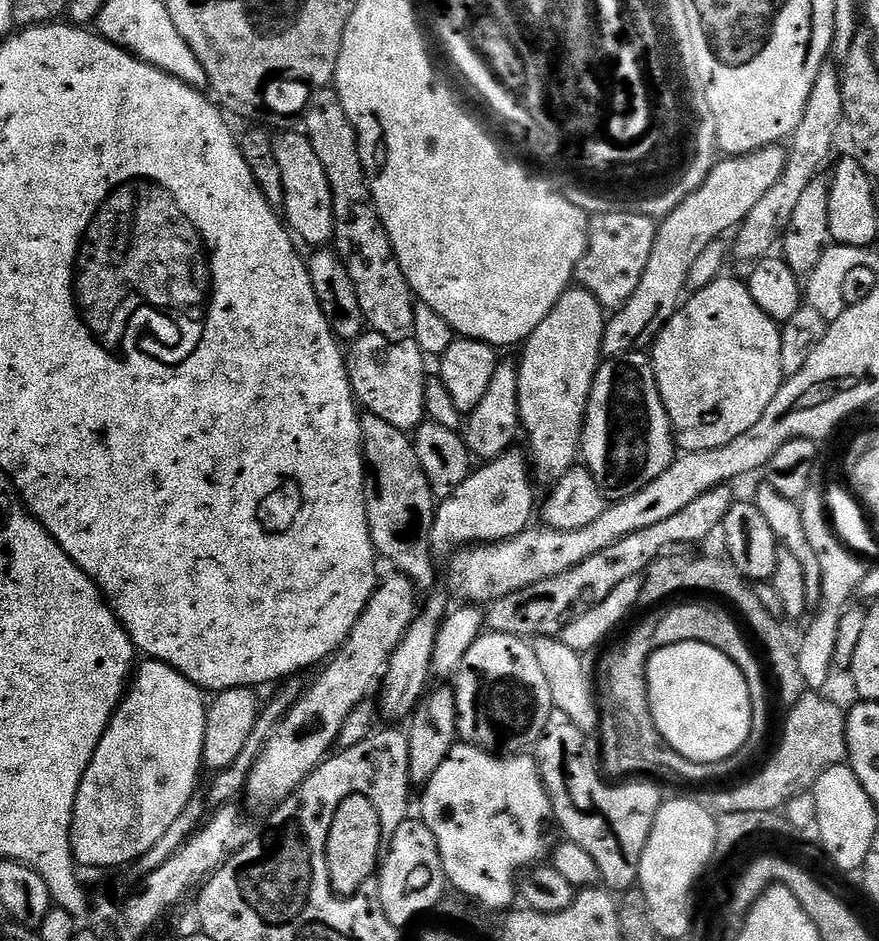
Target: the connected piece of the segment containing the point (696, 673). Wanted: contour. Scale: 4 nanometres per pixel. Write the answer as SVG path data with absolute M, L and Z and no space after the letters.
M678 642L674 646L657 648L648 663L648 697L650 710L661 736L678 754L696 763L722 762L742 750L750 738L752 699L750 686L738 670L735 660L726 658L722 650L702 642Z

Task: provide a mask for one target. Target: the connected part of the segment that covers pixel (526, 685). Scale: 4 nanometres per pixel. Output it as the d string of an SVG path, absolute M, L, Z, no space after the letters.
M485 631L477 638L474 646L466 650L466 658L462 658L462 666L455 674L454 691L459 739L465 744L477 744L487 752L520 754L531 749L542 738L546 722L550 722L550 714L554 711L550 685L546 682L546 674L538 662L538 654L534 654L527 639L510 634Z

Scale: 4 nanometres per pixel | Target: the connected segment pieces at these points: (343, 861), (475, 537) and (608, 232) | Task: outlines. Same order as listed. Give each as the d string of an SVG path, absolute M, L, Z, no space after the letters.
M355 791L350 798L344 799L342 814L347 813L343 819L334 821L334 830L328 842L326 862L328 871L326 880L331 891L337 894L356 894L359 888L364 888L368 883L377 879L384 853L388 847L385 842L384 822L378 822L376 810L372 808L372 796L365 792Z
M513 446L498 458L481 463L469 474L466 482L454 490L454 494L435 505L431 546L437 553L497 544L522 534L530 527L532 511L538 508L538 496L536 500L536 492L532 489L534 472L529 457L518 449Z
M610 212L593 215L588 222L588 249L578 262L575 283L584 288L605 310L618 310L638 290L646 262L650 262L650 250L654 250L654 238L658 224L651 216L630 212Z

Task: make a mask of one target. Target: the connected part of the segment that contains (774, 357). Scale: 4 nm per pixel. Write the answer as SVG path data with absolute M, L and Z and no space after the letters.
M724 274L720 276L719 279L710 282L705 289L698 289L698 291L691 293L691 295L681 303L680 307L676 309L668 325L656 335L655 341L650 348L652 369L656 375L660 397L666 406L668 417L672 423L672 435L677 445L679 445L684 452L714 450L718 446L726 446L730 442L734 442L734 438L738 438L738 434L746 434L746 430L750 430L750 426L754 426L754 422L758 422L758 418L762 418L762 414L766 414L766 406L770 406L770 402L774 402L774 394L778 394L780 385L783 384L786 379L784 371L782 370L781 325L777 323L777 321L771 320L758 306L758 302L754 302L747 283L745 283L743 279L731 280L728 276L728 274Z

